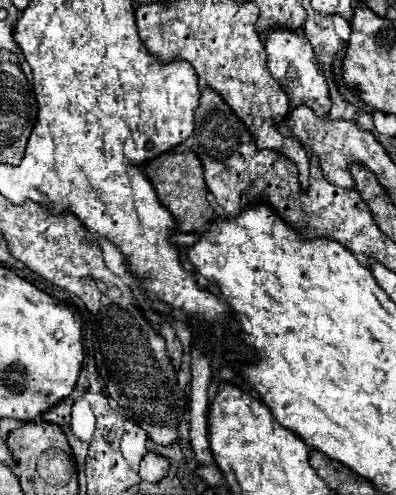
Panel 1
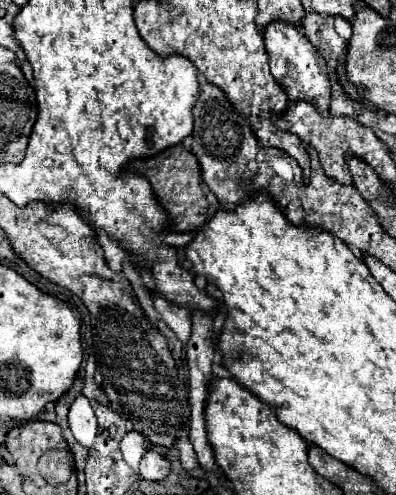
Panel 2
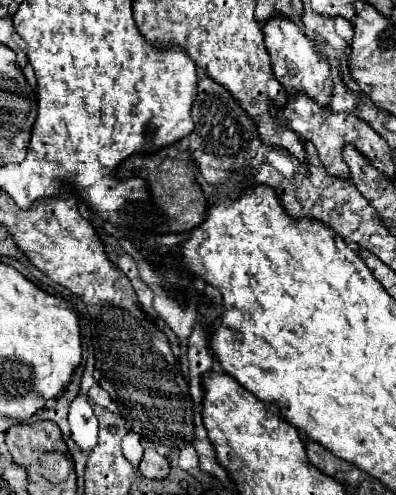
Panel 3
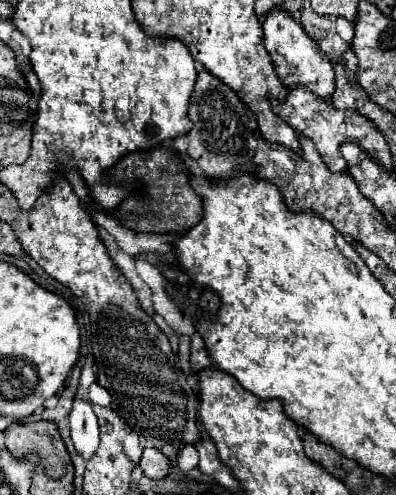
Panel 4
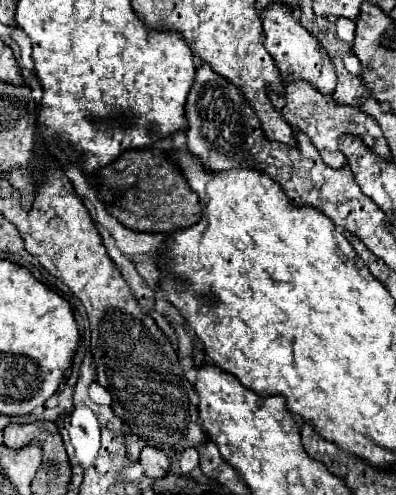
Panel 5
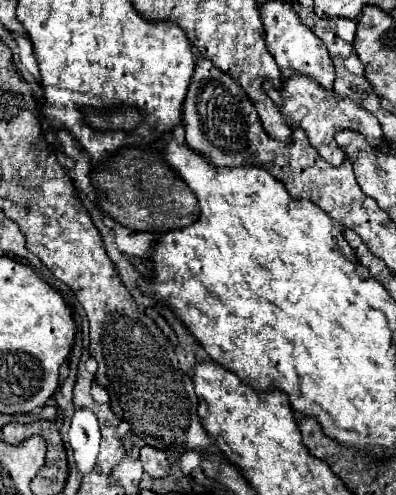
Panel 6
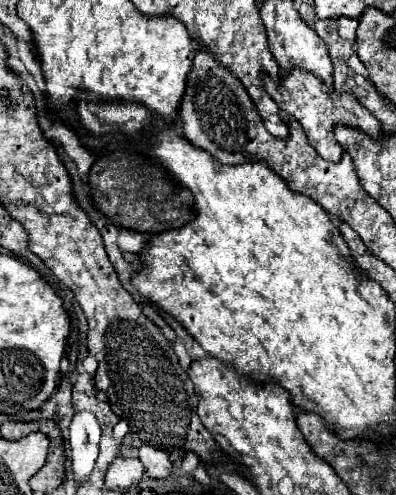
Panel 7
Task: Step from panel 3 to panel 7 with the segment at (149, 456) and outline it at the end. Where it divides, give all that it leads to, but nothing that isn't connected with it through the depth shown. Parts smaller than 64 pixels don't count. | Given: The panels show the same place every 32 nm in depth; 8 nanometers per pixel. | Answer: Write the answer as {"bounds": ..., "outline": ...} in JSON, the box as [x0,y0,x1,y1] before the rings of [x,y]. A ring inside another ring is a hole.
{"bounds":[138,444,172,478],"outline":[[[144,444],[144,446],[140,446],[138,458],[142,460],[146,474],[150,478],[168,478],[172,472],[172,462],[168,458],[168,452],[164,452],[164,450]]]}

